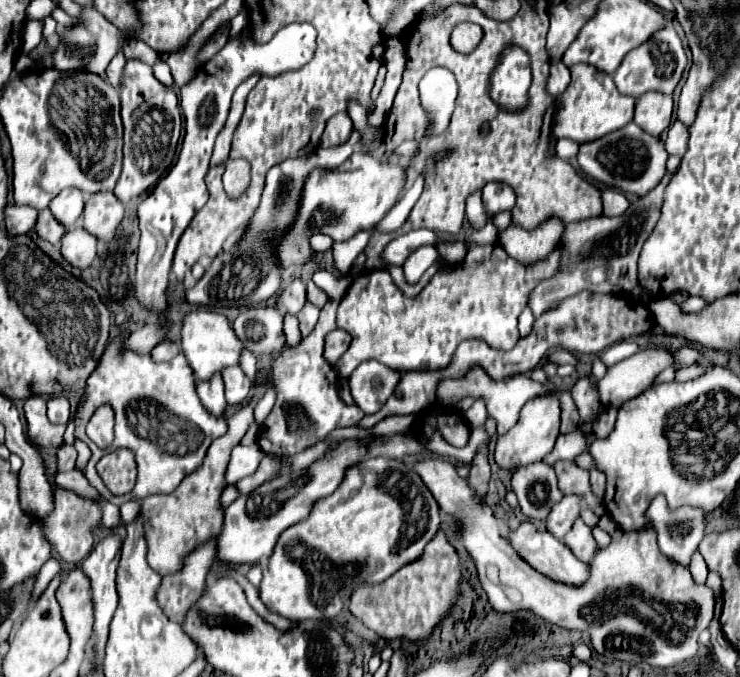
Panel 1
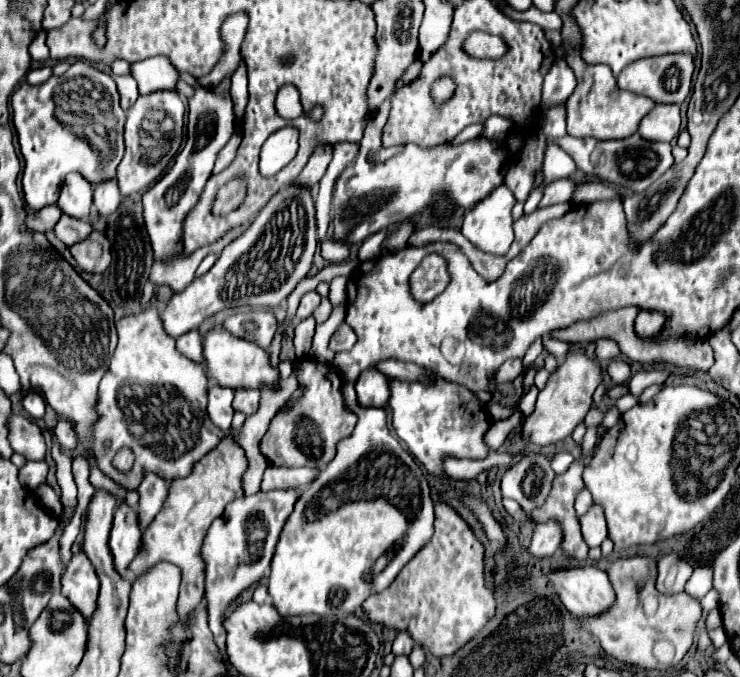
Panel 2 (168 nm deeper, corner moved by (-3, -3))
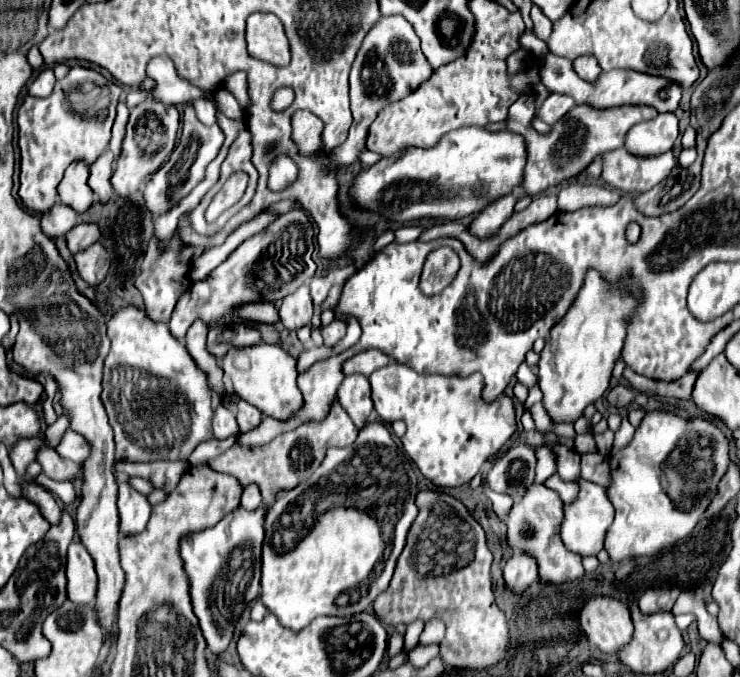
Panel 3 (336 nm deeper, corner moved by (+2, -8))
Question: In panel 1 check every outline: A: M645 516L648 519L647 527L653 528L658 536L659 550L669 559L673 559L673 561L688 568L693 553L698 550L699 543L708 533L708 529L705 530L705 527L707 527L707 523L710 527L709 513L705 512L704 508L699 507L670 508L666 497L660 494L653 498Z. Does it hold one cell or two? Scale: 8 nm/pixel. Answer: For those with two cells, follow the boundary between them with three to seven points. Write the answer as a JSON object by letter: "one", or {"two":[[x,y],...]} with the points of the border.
{"A":"one"}

